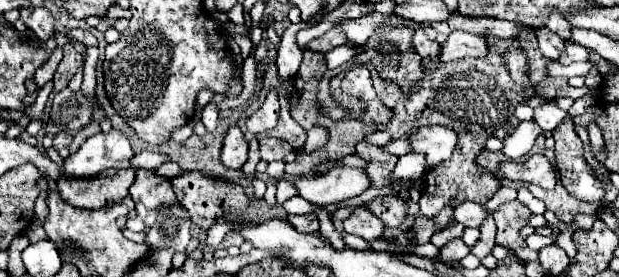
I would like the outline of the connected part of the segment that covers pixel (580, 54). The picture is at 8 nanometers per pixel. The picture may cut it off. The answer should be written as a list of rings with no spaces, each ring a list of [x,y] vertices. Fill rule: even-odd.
[[[565,41],[565,49],[559,57],[559,63],[561,65],[571,65],[573,61],[587,61],[589,55],[587,55],[587,49],[581,47],[581,45],[575,45],[571,41]]]

